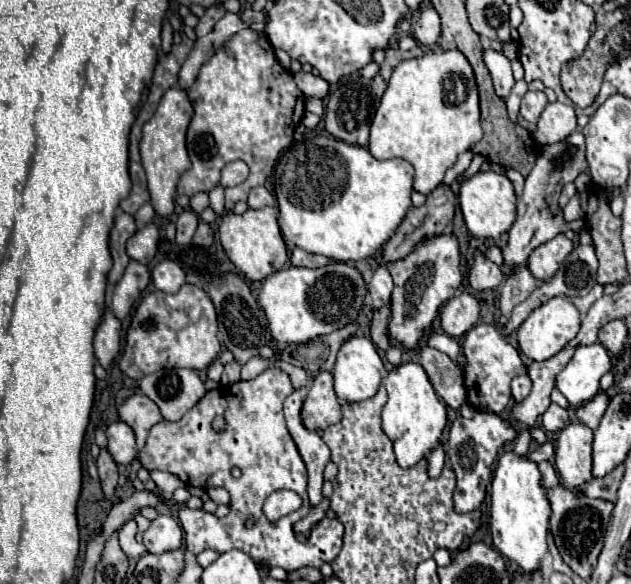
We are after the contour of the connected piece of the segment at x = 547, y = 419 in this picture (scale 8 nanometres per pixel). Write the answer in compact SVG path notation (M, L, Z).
M552 403L552 405L546 409L546 413L542 415L542 427L544 427L546 431L550 431L550 433L562 431L568 421L570 421L570 419L568 419L566 409L562 409L562 407L554 405L554 403Z

